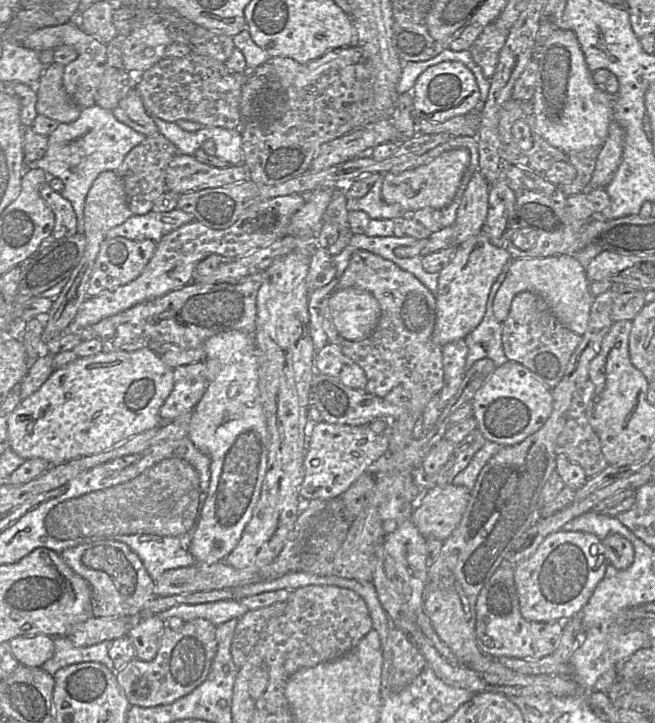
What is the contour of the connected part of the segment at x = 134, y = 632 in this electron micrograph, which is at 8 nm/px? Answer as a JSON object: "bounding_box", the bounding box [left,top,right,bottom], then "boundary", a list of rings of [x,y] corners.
{"bounding_box":[127,615,166,661],"boundary":[[[152,615],[127,633],[135,649],[135,658],[142,661],[154,660],[166,626],[166,621],[162,621],[158,615]]]}

